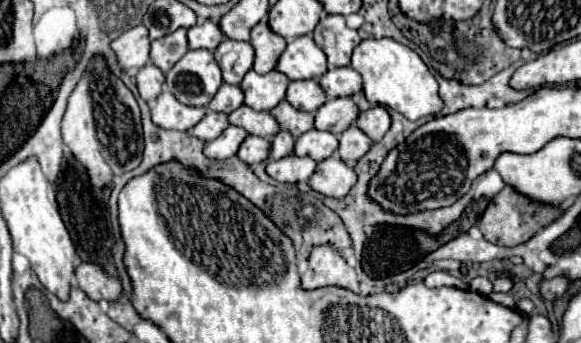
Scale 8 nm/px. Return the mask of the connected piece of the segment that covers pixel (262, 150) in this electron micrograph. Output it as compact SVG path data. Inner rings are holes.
M247 135L245 141L241 143L239 151L237 151L237 157L243 163L259 163L259 161L265 161L269 157L269 145L271 145L269 139Z

